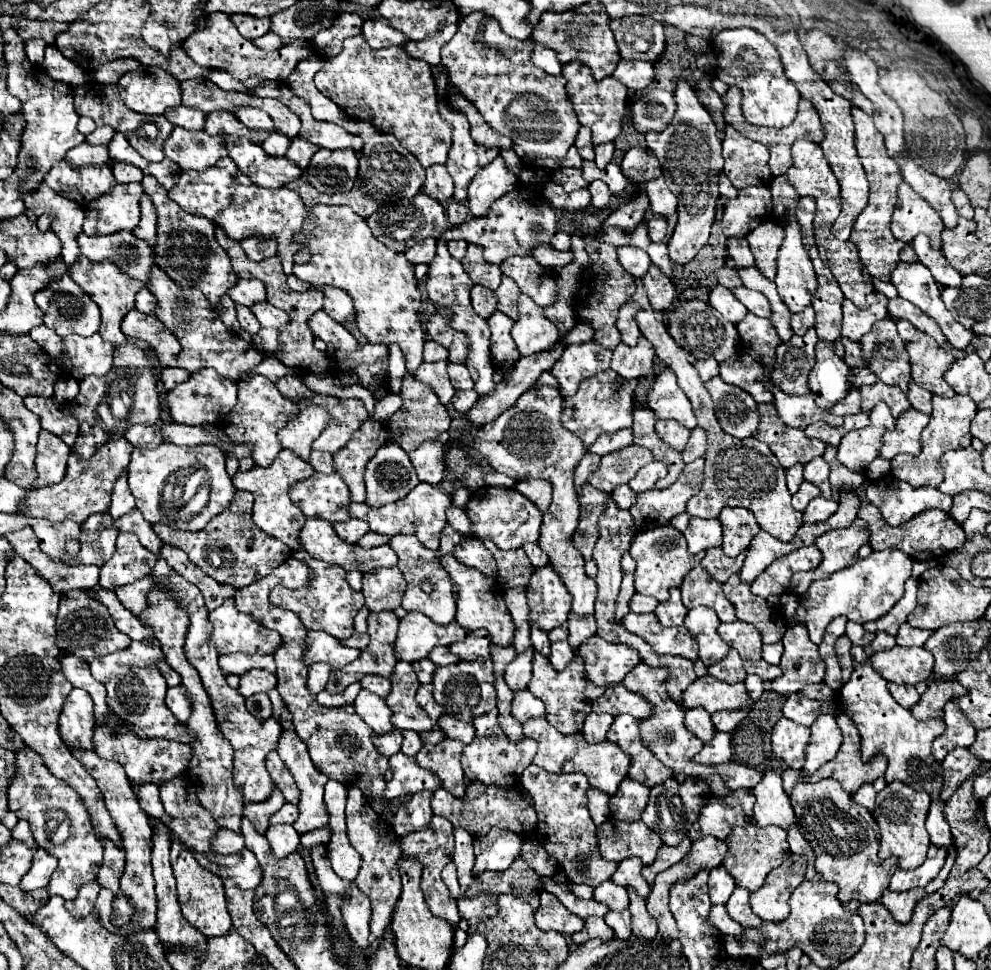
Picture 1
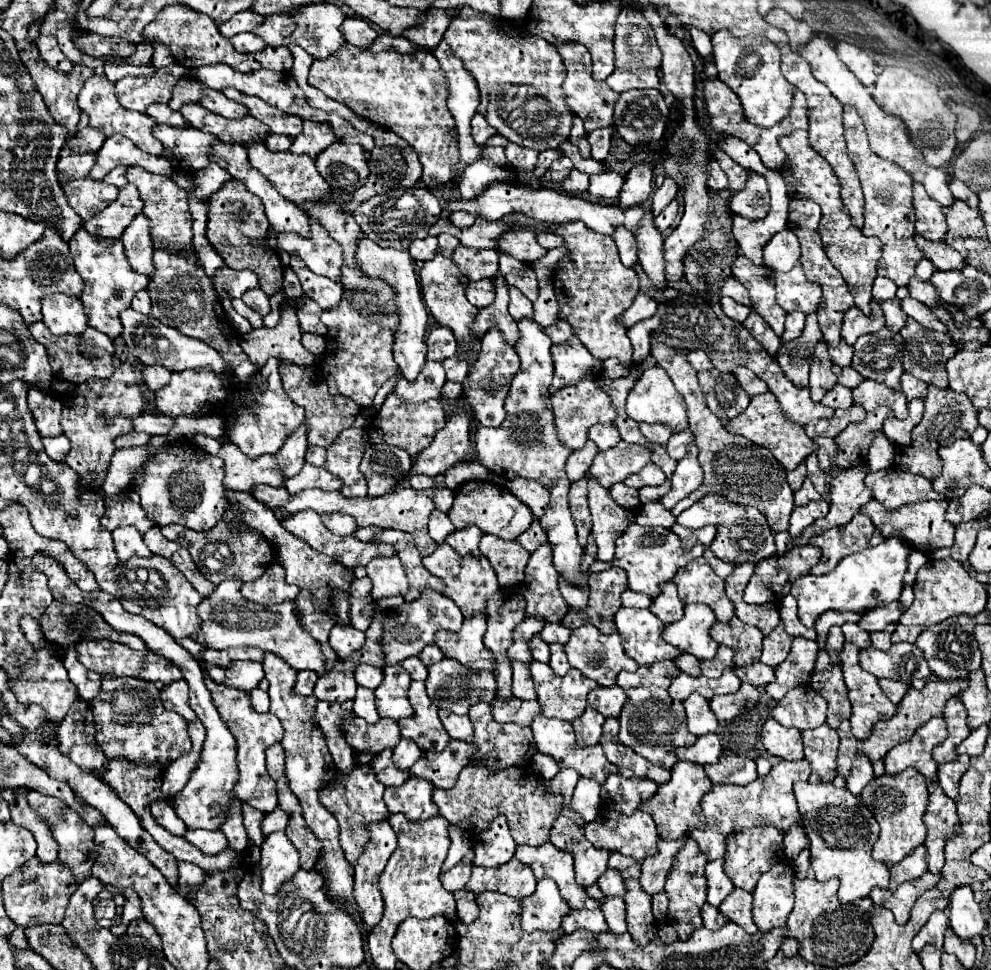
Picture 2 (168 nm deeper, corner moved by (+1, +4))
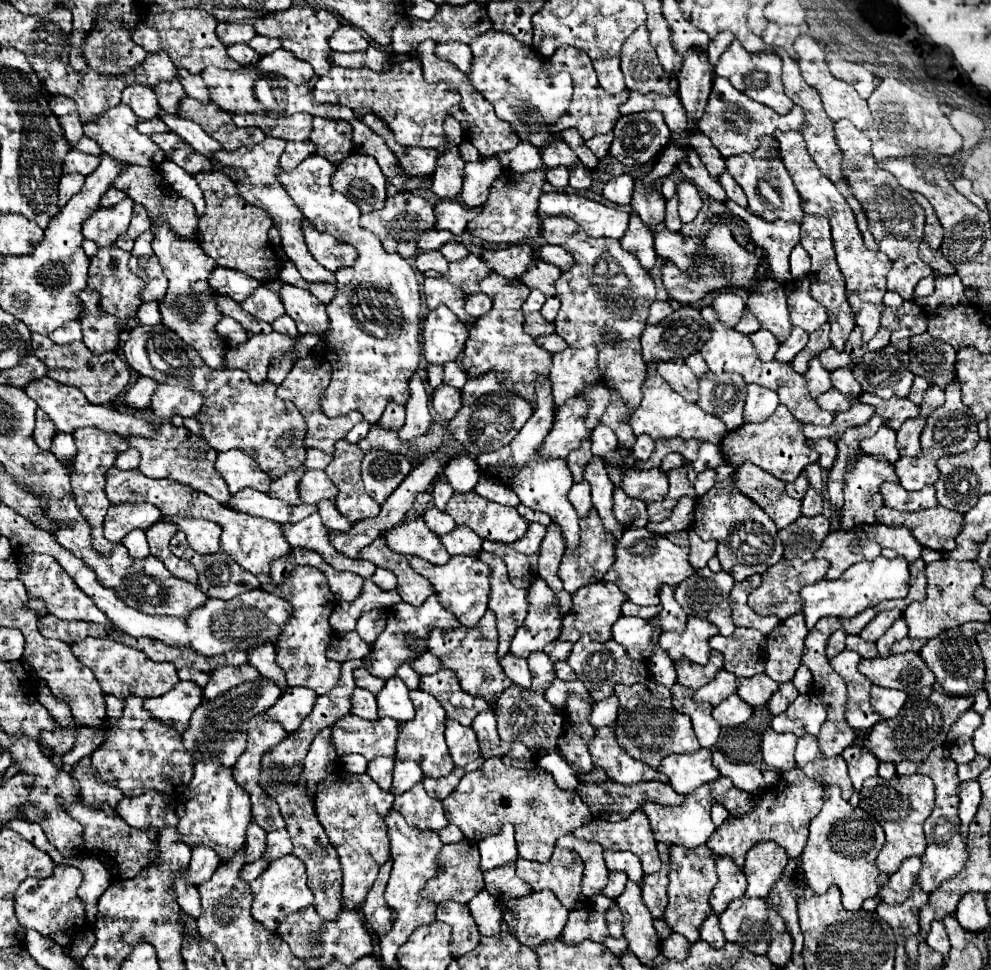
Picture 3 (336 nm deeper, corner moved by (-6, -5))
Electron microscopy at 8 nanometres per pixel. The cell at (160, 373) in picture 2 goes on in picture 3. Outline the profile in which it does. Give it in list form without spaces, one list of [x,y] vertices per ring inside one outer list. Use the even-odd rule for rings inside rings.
[[[140,376],[138,382],[130,388],[130,392],[126,394],[126,404],[132,408],[148,408],[152,402],[152,396],[158,388],[158,382],[154,378],[148,376]]]

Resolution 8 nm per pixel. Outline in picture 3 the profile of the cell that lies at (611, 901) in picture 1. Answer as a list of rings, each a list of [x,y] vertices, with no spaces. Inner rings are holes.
[[[610,872],[610,880],[608,880],[606,888],[602,890],[602,894],[616,900],[624,892],[626,882],[628,882],[628,876],[624,876],[624,872]]]

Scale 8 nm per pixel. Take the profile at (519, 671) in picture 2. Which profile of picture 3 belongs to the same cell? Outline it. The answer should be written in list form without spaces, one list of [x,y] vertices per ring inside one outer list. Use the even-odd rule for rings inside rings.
[[[512,654],[504,656],[504,660],[500,660],[500,666],[504,668],[504,672],[508,674],[508,678],[522,686],[522,688],[530,688],[532,686],[532,676],[530,676],[530,670],[528,670],[528,664],[524,658],[516,658]]]

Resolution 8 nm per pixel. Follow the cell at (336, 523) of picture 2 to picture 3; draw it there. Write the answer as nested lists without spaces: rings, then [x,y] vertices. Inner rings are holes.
[[[330,500],[320,502],[320,516],[322,516],[324,526],[330,532],[348,532],[352,528],[352,522],[346,516],[342,516]]]

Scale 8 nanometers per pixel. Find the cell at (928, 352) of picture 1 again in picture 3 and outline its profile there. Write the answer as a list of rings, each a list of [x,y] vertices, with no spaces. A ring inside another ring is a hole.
[[[928,332],[910,338],[910,370],[942,390],[954,382],[956,352],[950,344],[928,336]]]

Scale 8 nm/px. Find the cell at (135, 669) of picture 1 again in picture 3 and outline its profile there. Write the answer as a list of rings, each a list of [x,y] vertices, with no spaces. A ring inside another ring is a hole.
[[[124,698],[122,718],[106,730],[102,746],[92,754],[92,764],[104,780],[116,784],[124,796],[140,796],[142,792],[156,788],[164,794],[180,794],[188,786],[194,774],[194,758],[182,744],[182,734],[156,720],[144,706],[144,698]]]

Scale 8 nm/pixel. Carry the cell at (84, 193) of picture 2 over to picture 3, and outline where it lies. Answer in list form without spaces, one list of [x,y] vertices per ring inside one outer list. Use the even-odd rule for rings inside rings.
[[[124,198],[116,206],[96,208],[82,224],[84,236],[94,240],[98,246],[112,246],[116,238],[128,230],[132,218],[132,206],[134,202],[130,198]]]

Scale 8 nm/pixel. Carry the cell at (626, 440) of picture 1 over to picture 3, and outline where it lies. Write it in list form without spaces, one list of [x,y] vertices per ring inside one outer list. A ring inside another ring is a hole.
[[[598,424],[590,436],[590,442],[592,442],[592,454],[594,456],[606,456],[610,452],[614,452],[618,448],[618,440],[616,440],[616,434],[604,426],[604,424]]]

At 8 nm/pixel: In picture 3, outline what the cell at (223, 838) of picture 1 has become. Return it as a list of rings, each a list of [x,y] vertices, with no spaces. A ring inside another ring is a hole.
[[[194,846],[192,848],[192,860],[188,864],[188,868],[190,868],[188,880],[192,880],[192,884],[198,886],[204,880],[208,880],[208,876],[212,876],[218,866],[220,866],[220,856],[212,848]]]

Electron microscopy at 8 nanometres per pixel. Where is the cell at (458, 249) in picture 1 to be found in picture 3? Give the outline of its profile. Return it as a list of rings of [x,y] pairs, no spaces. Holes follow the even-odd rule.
[[[448,242],[448,244],[444,244],[444,246],[440,248],[440,252],[444,254],[444,258],[446,258],[448,262],[456,262],[456,260],[462,260],[464,256],[468,256],[466,246],[460,244],[460,242]]]

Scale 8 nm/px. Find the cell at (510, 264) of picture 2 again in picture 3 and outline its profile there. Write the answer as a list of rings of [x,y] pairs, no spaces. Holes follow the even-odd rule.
[[[532,290],[530,296],[526,298],[522,310],[524,310],[524,314],[528,314],[528,312],[534,312],[534,310],[540,310],[542,304],[544,304],[544,294],[540,290]]]

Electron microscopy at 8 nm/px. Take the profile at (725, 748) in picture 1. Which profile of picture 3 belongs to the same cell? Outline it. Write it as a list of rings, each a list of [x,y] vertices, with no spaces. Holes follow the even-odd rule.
[[[700,748],[694,754],[670,754],[662,760],[658,772],[670,778],[670,786],[678,794],[690,794],[698,786],[712,782],[720,776],[718,768],[712,764],[710,748]]]

